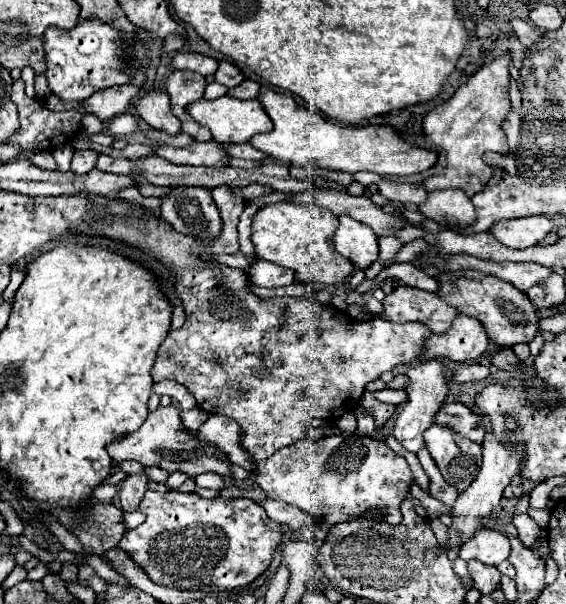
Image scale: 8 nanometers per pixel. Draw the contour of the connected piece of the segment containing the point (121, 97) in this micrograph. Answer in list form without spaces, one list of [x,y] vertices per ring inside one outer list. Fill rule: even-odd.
[[[124,84],[124,86],[112,86],[106,90],[100,90],[100,92],[92,94],[84,104],[86,104],[88,112],[94,112],[96,116],[100,116],[106,122],[106,120],[112,120],[114,116],[126,112],[130,102],[138,96],[140,96],[138,86]]]

